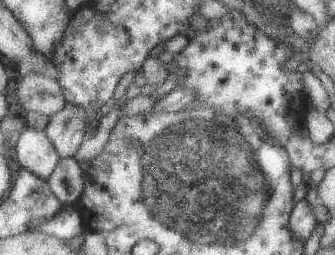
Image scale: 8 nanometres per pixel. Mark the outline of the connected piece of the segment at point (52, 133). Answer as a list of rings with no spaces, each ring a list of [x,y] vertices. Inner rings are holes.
[[[70,103],[62,112],[51,117],[47,133],[62,158],[74,158],[84,145],[87,139],[87,116],[84,107]]]

